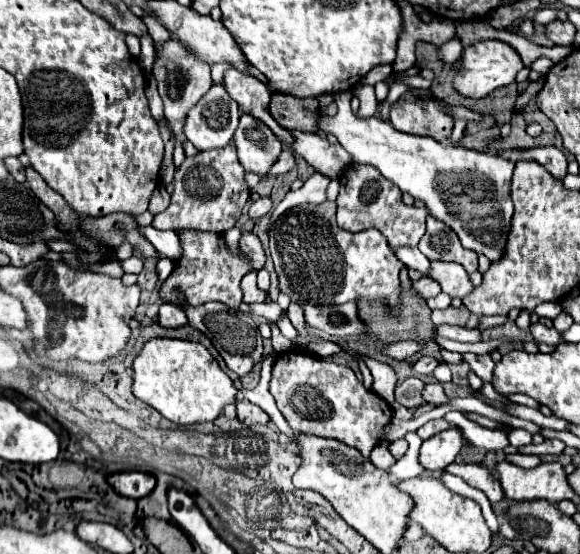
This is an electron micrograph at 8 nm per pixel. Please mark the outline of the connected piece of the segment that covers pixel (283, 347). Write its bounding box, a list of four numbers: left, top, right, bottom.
[270,323,292,354]

